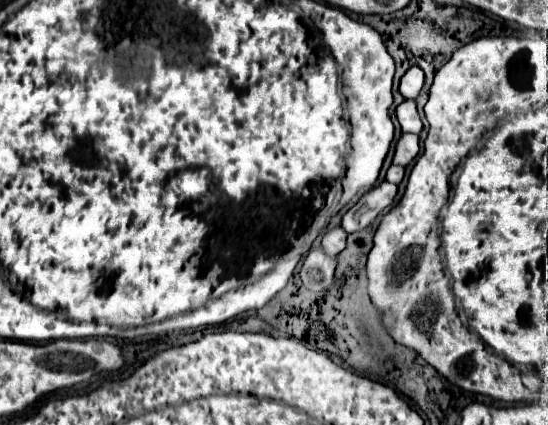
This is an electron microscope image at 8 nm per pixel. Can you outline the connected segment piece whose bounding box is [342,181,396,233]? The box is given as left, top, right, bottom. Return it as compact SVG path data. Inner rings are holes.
M382 181L378 187L372 187L368 193L364 193L358 199L358 203L344 213L342 227L348 233L368 227L376 219L376 215L394 201L394 197L396 197L396 185Z

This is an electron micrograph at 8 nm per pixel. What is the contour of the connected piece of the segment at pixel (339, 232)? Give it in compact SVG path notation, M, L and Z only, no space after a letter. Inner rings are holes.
M338 225L338 227L330 229L330 231L322 237L322 249L324 249L328 255L336 257L336 255L346 247L346 237L348 237L348 233Z

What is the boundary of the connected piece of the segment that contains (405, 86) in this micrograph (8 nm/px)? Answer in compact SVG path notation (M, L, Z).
M414 65L400 79L400 93L404 95L404 99L416 99L422 85L424 85L424 71Z

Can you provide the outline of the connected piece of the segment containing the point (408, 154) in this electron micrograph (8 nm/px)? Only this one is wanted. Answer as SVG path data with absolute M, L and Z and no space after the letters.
M402 133L398 143L396 143L394 163L406 167L418 155L418 151L420 151L420 147L418 147L418 135L414 135L414 133Z

